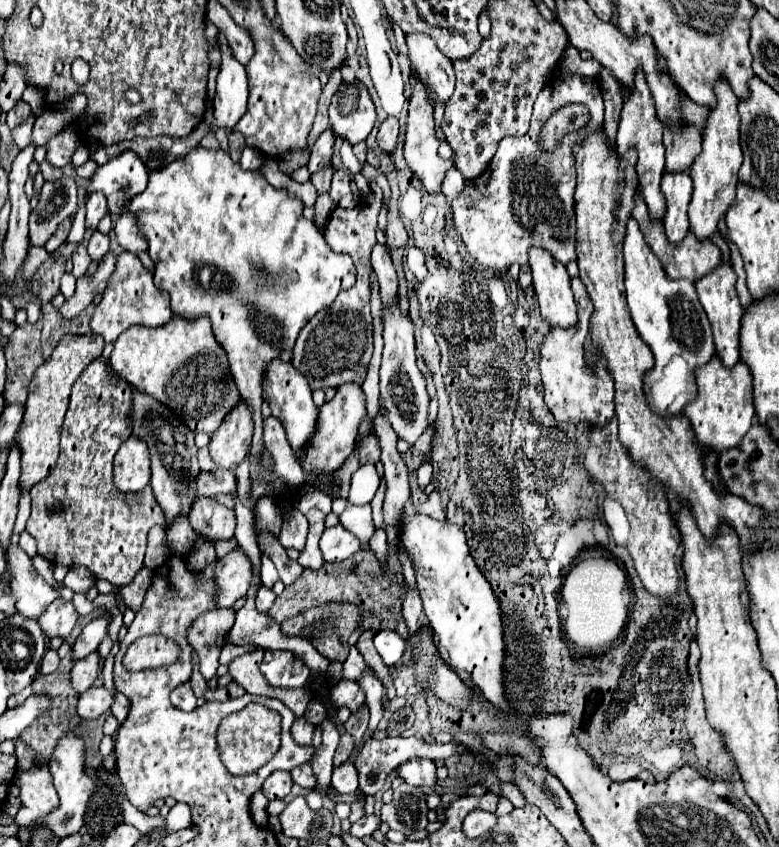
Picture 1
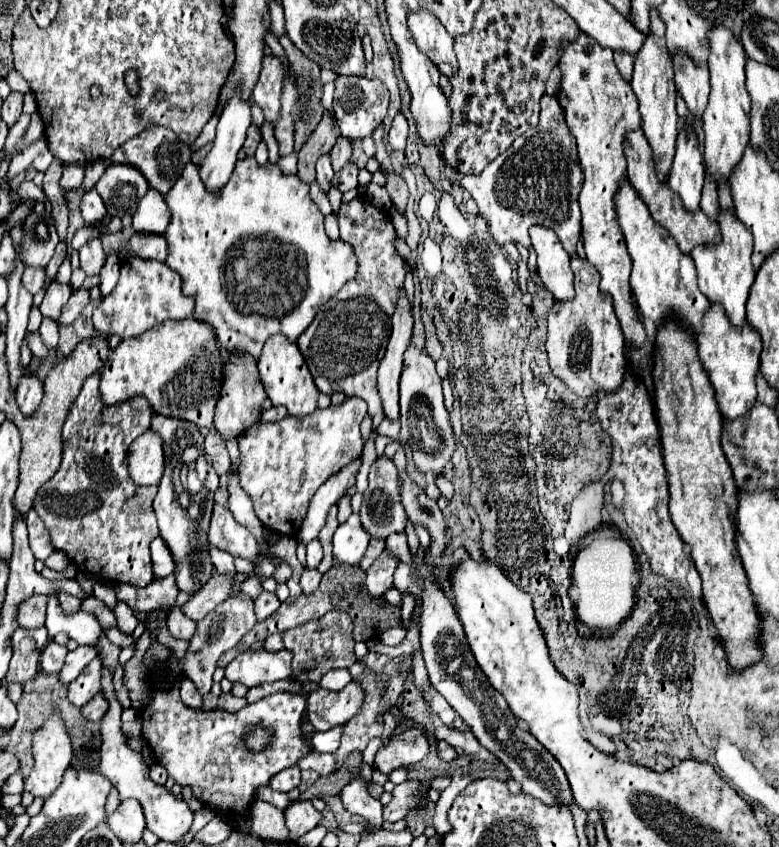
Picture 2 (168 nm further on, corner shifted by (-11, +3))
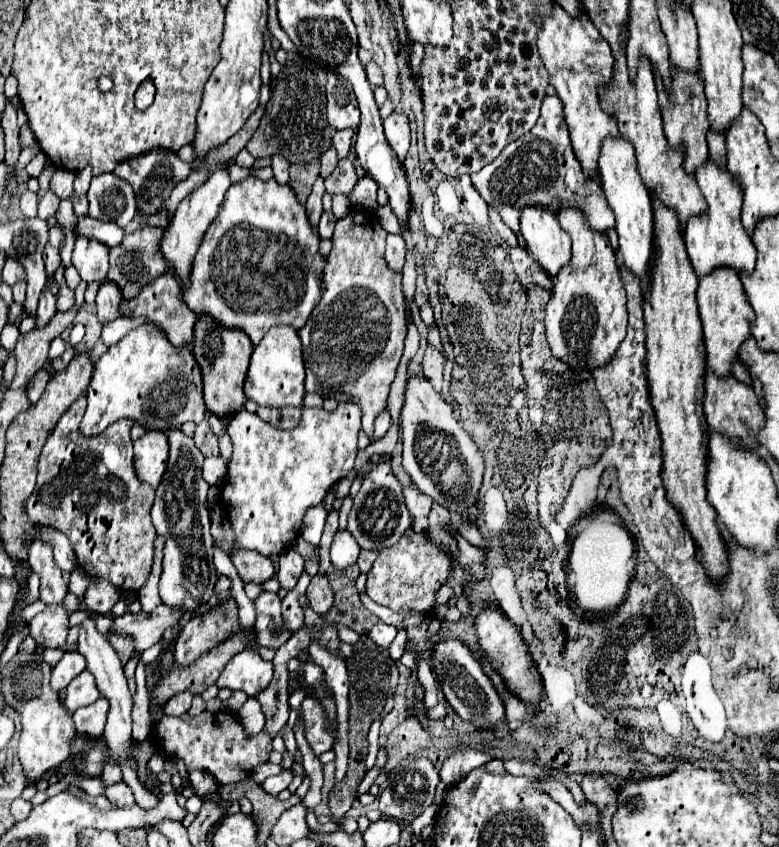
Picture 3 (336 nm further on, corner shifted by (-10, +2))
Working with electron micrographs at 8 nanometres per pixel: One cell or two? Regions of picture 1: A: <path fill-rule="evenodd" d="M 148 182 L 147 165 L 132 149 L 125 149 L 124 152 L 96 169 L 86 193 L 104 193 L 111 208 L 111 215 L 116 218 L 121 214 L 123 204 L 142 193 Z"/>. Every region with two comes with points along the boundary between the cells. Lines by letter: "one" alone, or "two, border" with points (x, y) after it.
A: one

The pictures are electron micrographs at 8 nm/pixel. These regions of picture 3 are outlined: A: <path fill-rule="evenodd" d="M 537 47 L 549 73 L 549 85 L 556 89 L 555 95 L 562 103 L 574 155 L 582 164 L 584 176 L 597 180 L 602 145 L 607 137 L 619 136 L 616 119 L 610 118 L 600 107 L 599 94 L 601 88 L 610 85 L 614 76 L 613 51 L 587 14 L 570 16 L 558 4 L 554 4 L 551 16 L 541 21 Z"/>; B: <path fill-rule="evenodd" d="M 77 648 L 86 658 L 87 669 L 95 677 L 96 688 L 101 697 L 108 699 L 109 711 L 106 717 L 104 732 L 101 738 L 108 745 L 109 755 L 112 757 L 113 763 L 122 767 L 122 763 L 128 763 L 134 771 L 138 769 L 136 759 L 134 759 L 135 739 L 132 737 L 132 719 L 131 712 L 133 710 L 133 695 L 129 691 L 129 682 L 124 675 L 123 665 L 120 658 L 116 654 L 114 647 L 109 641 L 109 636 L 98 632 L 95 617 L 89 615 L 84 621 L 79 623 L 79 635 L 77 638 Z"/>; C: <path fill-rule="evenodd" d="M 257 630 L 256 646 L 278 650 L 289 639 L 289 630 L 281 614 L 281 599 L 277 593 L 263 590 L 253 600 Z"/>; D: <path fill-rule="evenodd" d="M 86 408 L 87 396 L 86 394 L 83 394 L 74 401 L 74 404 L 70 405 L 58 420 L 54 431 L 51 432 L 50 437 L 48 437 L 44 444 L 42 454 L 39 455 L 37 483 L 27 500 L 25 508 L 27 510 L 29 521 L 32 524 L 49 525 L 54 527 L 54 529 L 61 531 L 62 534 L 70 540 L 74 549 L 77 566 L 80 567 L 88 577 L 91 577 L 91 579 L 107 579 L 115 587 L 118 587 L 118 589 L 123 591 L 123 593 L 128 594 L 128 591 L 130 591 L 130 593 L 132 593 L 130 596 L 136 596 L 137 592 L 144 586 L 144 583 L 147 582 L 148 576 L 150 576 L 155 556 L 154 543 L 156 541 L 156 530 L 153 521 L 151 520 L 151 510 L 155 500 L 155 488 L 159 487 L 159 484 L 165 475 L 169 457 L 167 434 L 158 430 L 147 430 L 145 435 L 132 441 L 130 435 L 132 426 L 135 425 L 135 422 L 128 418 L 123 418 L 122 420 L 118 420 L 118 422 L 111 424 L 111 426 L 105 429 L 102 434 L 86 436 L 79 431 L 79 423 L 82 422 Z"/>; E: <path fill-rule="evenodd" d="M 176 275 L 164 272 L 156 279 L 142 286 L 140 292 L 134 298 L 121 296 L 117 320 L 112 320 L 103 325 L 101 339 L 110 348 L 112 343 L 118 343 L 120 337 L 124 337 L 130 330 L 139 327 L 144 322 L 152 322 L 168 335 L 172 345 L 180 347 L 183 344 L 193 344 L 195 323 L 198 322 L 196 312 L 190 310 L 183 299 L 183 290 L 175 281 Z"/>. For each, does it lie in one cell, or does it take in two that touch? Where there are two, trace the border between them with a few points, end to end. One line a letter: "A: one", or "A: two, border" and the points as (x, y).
A: one
B: one
C: one
D: two, border (133, 441), (132, 466), (134, 474), (140, 481), (154, 488)
E: two, border (118, 317), (142, 317), (145, 321)

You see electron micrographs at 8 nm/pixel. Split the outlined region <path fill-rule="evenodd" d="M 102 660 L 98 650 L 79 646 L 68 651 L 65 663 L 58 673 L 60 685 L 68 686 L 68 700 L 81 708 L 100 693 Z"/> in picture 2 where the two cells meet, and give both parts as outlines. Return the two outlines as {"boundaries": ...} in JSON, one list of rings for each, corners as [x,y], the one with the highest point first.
{"boundaries":[[[[79,646],[73,651],[68,651],[65,663],[58,673],[60,685],[68,686],[81,674],[85,666],[98,656],[98,650],[90,646]]],[[[100,657],[85,666],[81,674],[68,685],[68,700],[71,704],[81,708],[100,693],[100,671],[102,660]]]]}

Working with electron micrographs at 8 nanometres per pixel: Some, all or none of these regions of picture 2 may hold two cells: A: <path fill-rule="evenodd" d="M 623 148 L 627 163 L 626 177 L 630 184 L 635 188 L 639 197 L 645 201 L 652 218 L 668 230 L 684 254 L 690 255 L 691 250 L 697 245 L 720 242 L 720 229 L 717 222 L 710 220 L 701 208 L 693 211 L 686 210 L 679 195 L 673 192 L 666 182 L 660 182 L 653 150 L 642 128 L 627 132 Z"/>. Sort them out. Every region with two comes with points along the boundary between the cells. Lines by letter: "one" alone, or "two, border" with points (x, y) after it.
A: one

